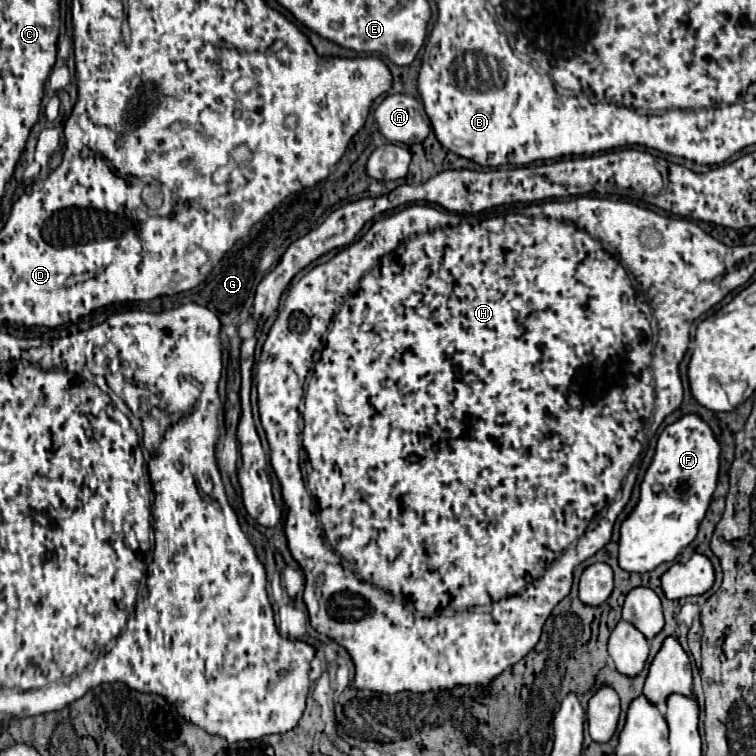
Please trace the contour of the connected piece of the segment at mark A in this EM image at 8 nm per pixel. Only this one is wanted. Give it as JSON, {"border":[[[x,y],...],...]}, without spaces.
{"border":[[[387,95],[375,109],[379,131],[393,143],[419,143],[429,135],[429,125],[421,117],[421,105],[411,95]]]}

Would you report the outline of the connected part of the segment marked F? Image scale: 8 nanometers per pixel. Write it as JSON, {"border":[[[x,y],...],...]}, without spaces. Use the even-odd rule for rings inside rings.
{"border":[[[687,413],[663,429],[653,461],[641,483],[641,497],[621,523],[619,565],[625,571],[645,573],[665,561],[673,561],[679,551],[695,539],[717,485],[719,453],[721,447],[711,427],[695,413]],[[681,481],[689,485],[687,501],[681,501],[677,493]]]}

